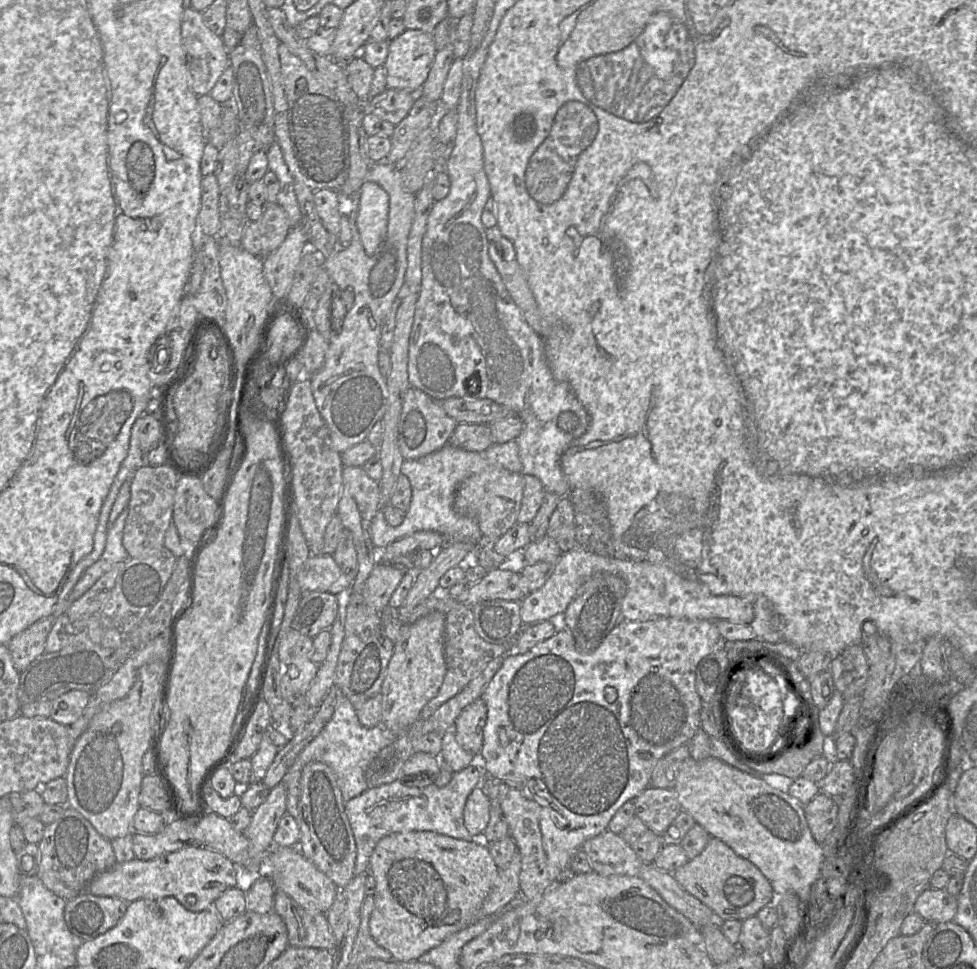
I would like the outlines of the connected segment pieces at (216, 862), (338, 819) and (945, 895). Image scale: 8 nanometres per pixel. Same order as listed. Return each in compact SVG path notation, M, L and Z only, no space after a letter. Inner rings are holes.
M191 846L152 860L143 861L135 858L125 863L117 863L113 868L96 876L87 886L86 892L95 896L118 898L127 903L138 899L157 900L171 896L176 898L187 910L201 912L213 909L215 900L228 889L241 888L241 884L248 881L248 879L244 879L244 870L244 866L236 866L231 860L217 851Z
M310 762L303 767L300 778L298 812L295 820L300 827L298 848L302 854L320 871L326 874L336 884L338 889L347 886L355 877L354 869L357 857L356 842L345 812L345 803L337 784L337 777L333 770L325 763Z
M928 888L917 898L913 911L931 924L953 921L957 912L957 896L950 895L945 889Z

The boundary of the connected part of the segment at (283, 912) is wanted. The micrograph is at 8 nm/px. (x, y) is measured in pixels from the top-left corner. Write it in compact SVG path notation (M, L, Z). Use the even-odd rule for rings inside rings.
M276 890L273 911L285 922L288 944L335 950L335 937L323 913L309 913L288 894Z

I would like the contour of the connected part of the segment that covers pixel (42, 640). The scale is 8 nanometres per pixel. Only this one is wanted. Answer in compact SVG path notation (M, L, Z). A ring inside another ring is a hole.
M42 618L14 636L7 647L14 667L21 673L38 656L45 652L46 639L52 628L54 618Z

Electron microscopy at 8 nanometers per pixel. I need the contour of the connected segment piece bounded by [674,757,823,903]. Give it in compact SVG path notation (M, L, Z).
M708 757L684 760L674 790L683 811L703 827L711 837L718 838L737 855L754 864L770 882L776 896L794 893L801 903L810 900L811 887L821 876L823 851L808 827L804 805L788 793L771 787L762 778L754 777L722 760Z

